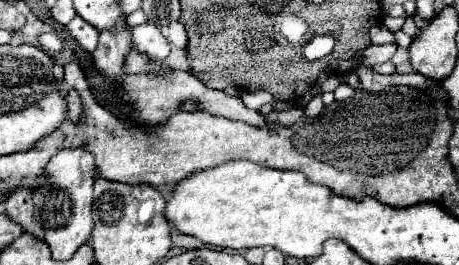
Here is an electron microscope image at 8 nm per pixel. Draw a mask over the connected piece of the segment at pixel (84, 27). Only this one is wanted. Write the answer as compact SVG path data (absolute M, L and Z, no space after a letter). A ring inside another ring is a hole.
M75 16L69 24L67 30L73 34L73 38L87 50L93 52L97 46L97 38L99 38L99 30L93 28L89 22L85 22L81 16Z

